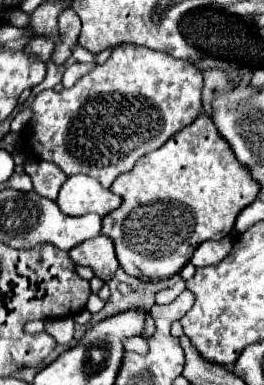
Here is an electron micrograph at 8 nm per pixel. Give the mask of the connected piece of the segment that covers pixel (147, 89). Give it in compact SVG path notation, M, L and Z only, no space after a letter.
M124 44L118 46L104 64L82 76L72 88L62 92L42 90L34 96L30 126L22 130L22 148L30 158L56 164L66 176L82 172L96 178L104 188L110 188L120 174L132 170L138 158L160 148L178 130L198 118L202 112L202 88L204 78L194 64L166 52Z

